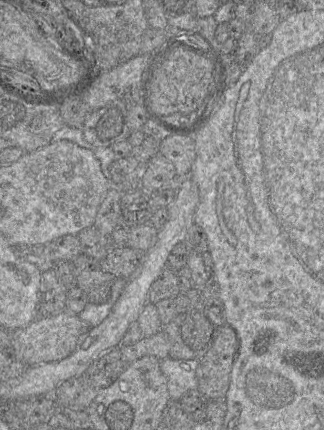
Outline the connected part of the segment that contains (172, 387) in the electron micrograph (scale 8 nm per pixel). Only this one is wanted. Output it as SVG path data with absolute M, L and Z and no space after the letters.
M171 357L161 360L170 400L179 401L185 393L197 389L198 364L199 360L177 360Z

